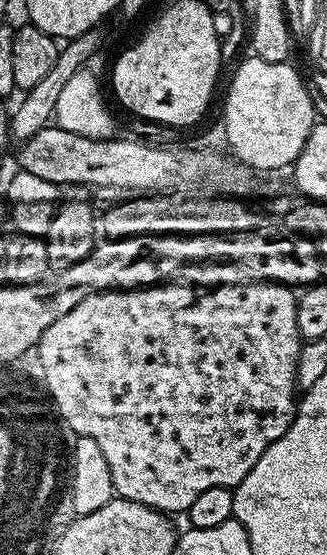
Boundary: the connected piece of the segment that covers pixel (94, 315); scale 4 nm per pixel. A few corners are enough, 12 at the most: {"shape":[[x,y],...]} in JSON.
{"shape":[[221,265],[37,342],[114,492],[237,488],[293,423],[297,295]]}

